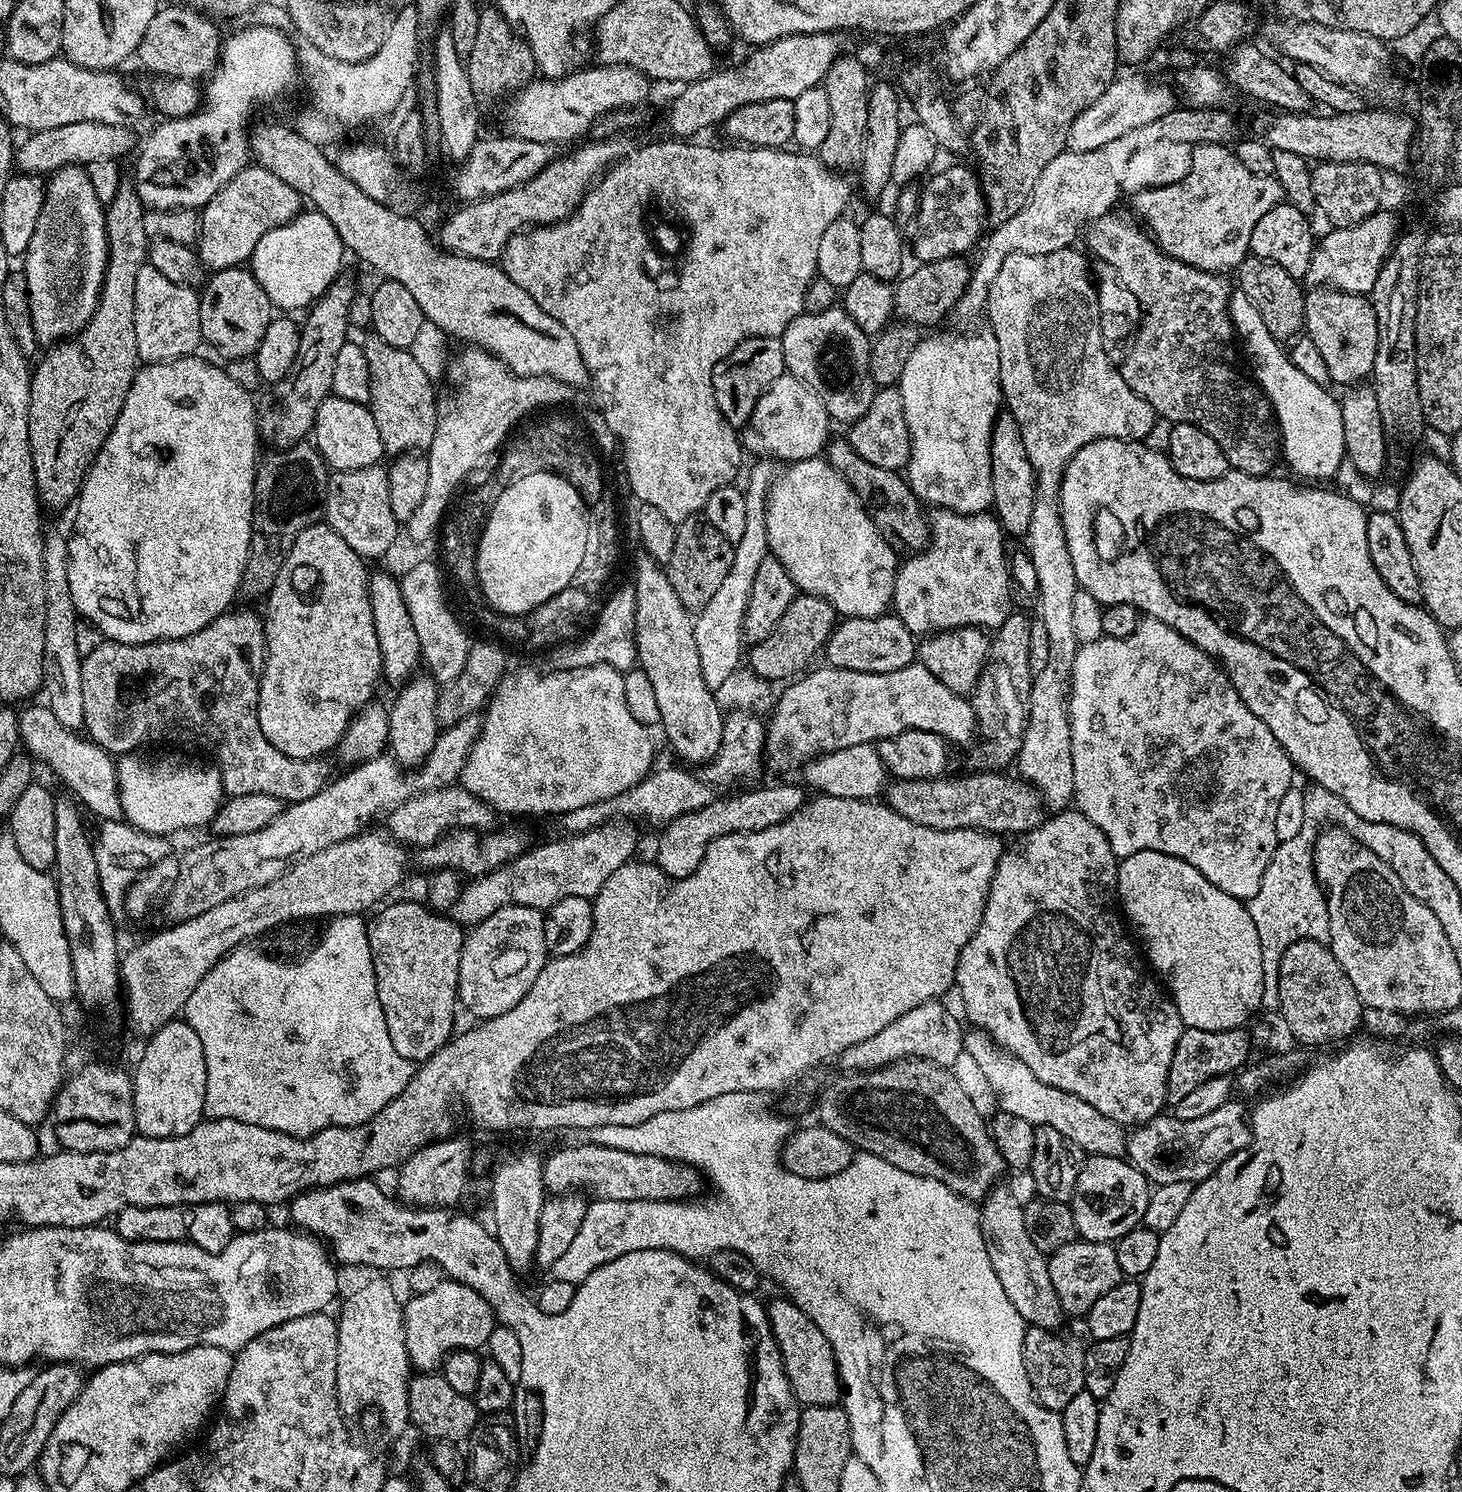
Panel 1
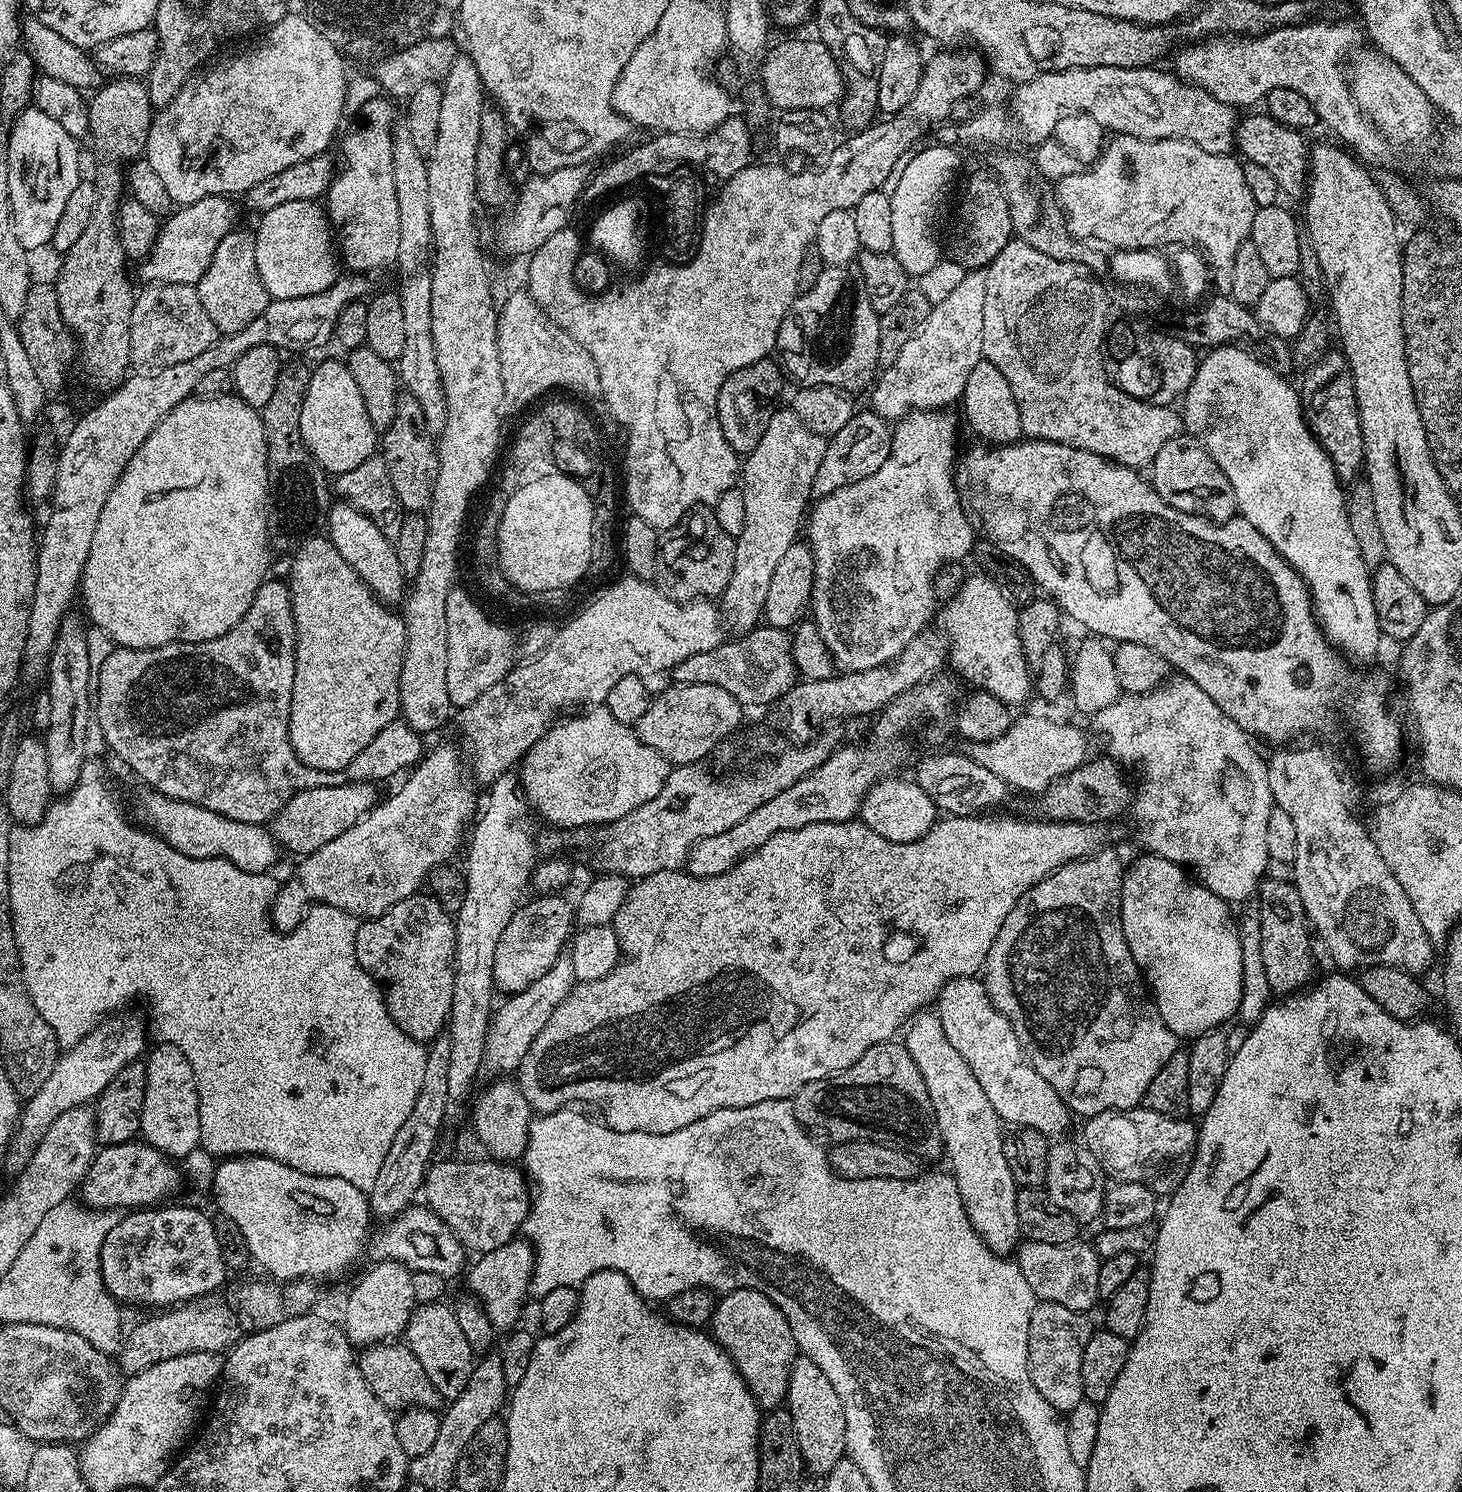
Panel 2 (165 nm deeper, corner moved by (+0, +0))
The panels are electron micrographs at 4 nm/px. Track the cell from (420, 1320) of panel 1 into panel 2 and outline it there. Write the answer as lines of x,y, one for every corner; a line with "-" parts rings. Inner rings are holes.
513,1238
509,1244
498,1246
498,1250
483,1253
476,1265
466,1272
471,1295
483,1306
485,1313
496,1330
512,1330
517,1327
520,1315
524,1312
524,1299
530,1296
532,1271
536,1265
533,1245
524,1238

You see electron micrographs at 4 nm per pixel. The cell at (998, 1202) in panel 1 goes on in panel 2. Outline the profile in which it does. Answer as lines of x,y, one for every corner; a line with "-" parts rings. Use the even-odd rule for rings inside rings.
924,1010
913,1016
907,1025
907,1032
908,1037
903,1037
902,1043
908,1049
910,1058
914,1058
922,1074
922,1082
926,1082
926,1094
930,1094
930,1106
934,1106
934,1118
942,1134
944,1156
949,1164
947,1167
950,1169
951,1176
956,1179
958,1194
962,1194
962,1206
974,1230
983,1238
984,1245
997,1256
1007,1257
1017,1251
1022,1240
1022,1233
1016,1205
1018,1185
1014,1174
1010,1174
1010,1166
1006,1166
1005,1125
994,1110
994,1106
990,1106
990,1098
986,1098
986,1090
978,1086
978,1078
974,1078
974,1070
966,1066
966,1058
962,1058
962,1054
954,1050
950,1038
946,1038
946,1030
942,1030
942,1022
936,1017
935,1011

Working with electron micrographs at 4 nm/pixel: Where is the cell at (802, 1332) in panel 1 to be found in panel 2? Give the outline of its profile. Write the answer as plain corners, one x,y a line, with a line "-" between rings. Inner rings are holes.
734,1288
715,1301
710,1335
727,1352
761,1409
781,1407
788,1399
788,1379
798,1355
796,1339
778,1306
758,1290

